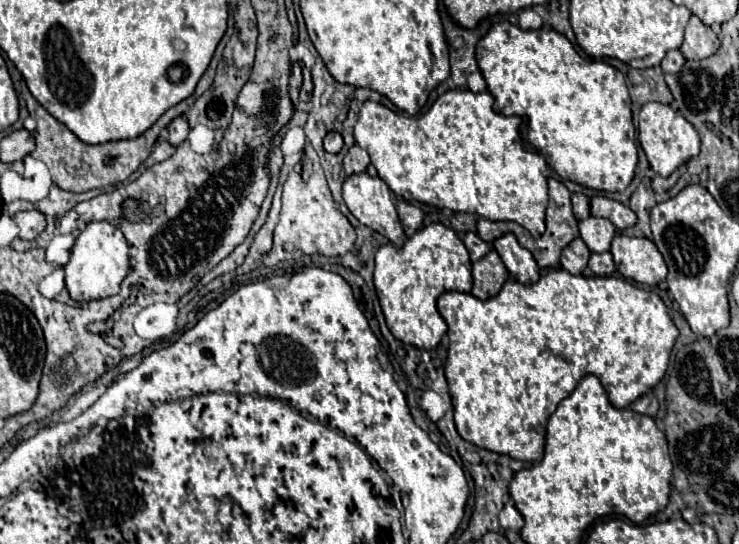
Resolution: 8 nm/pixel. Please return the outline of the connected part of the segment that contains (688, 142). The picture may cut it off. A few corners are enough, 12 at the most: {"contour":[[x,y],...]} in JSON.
{"contour":[[644,103],[638,141],[668,177],[700,153],[694,125],[666,103]]}

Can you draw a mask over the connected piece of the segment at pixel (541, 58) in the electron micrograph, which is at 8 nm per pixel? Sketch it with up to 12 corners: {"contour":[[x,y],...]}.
{"contour":[[554,29],[476,47],[494,111],[562,177],[624,191],[624,75]]}

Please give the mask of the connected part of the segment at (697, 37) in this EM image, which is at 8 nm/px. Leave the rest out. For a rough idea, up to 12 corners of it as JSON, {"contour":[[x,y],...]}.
{"contour":[[692,15],[680,47],[686,59],[718,51],[718,35]]}

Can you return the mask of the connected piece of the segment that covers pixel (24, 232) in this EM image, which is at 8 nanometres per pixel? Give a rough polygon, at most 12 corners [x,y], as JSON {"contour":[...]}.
{"contour":[[20,211],[14,221],[18,237],[36,239],[46,227],[40,211]]}

